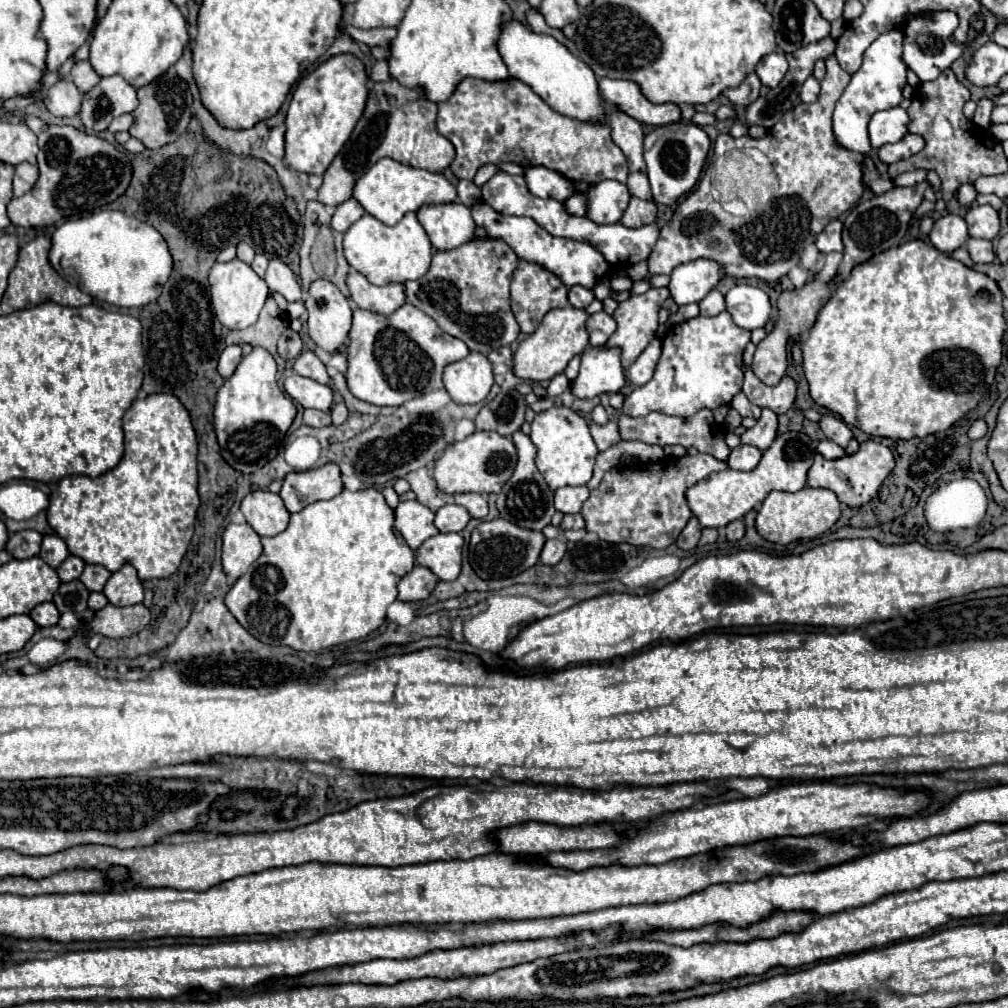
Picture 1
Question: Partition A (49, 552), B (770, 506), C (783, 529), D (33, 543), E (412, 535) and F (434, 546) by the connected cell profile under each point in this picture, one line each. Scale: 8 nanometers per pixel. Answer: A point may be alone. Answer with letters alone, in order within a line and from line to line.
A
B C
D
E
F

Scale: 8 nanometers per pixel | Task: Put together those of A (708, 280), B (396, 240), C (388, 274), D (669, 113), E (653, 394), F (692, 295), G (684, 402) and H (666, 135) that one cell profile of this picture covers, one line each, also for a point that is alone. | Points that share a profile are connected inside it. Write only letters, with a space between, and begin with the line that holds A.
A F
B C
D
E G
H

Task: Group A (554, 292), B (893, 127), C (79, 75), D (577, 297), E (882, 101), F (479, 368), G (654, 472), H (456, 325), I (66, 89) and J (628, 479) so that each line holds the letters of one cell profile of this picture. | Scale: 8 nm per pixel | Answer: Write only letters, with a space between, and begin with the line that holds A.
A
B
C
D
E
F
G J
H
I

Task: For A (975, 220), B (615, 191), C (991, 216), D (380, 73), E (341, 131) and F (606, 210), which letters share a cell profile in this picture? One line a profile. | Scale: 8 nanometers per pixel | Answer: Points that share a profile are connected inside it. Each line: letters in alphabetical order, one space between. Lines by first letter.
A C
B F
D
E

